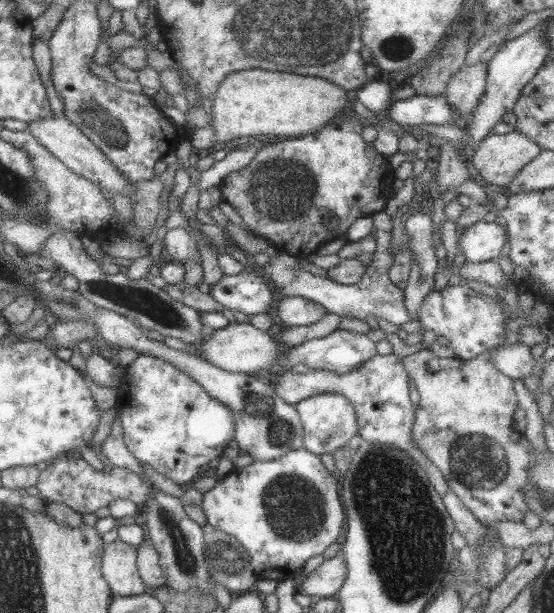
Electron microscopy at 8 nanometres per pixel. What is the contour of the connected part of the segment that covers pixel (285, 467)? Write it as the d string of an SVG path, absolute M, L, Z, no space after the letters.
M304 447L289 450L286 454L283 454L278 459L272 460L253 460L252 463L240 467L238 469L232 468L223 477L217 478L216 483L210 490L202 494L202 500L199 504L204 513L206 524L213 526L216 529L220 529L222 532L233 536L242 547L246 550L246 554L250 557L250 567L252 567L252 573L256 575L256 579L266 579L274 581L282 581L288 578L292 578L294 573L298 570L302 570L305 562L316 555L322 555L324 550L334 543L334 540L338 538L340 534L340 528L344 524L344 507L341 503L341 496L339 495L339 479L326 471L326 468L320 463L319 455L312 454Z

